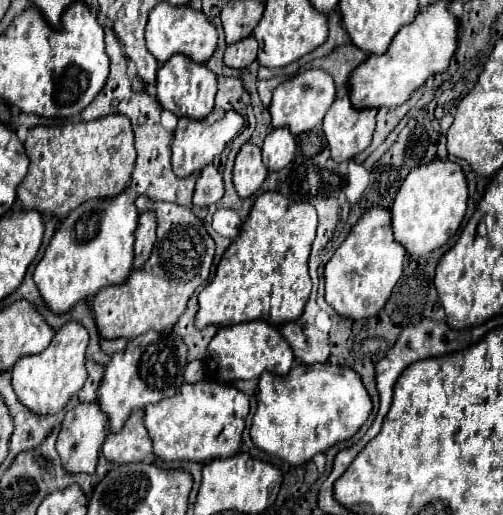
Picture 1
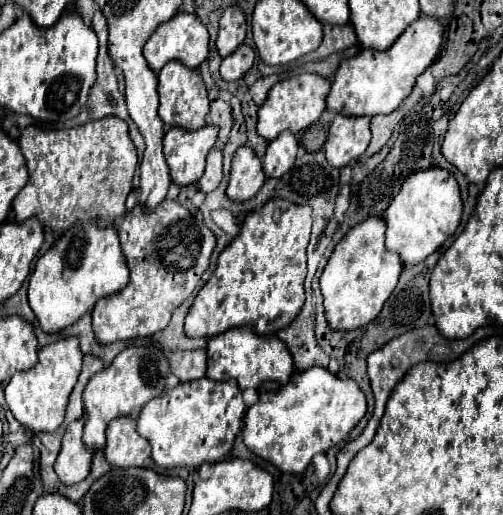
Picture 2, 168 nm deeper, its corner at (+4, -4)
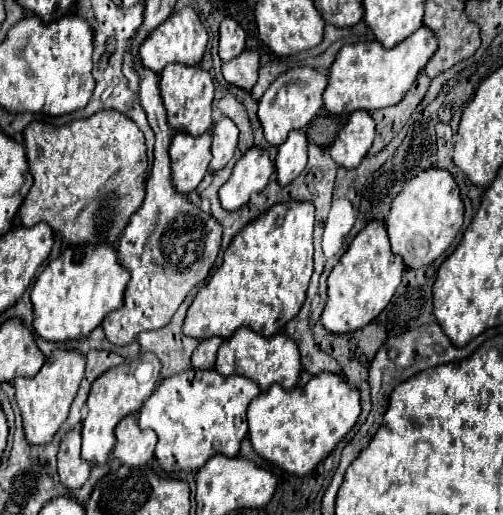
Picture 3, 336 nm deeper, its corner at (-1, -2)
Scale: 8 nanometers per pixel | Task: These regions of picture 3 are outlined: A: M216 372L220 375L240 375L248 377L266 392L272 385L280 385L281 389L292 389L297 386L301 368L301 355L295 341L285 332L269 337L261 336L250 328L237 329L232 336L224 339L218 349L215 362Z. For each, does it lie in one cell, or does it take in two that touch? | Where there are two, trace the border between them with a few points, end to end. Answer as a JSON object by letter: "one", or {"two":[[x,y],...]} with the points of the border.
{"A":"one"}

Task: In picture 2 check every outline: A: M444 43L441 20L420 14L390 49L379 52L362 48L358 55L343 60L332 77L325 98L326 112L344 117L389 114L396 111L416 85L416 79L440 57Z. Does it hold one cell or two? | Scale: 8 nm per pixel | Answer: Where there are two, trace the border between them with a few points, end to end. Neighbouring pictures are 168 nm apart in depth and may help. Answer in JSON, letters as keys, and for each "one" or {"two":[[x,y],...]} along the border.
{"A":"one"}

